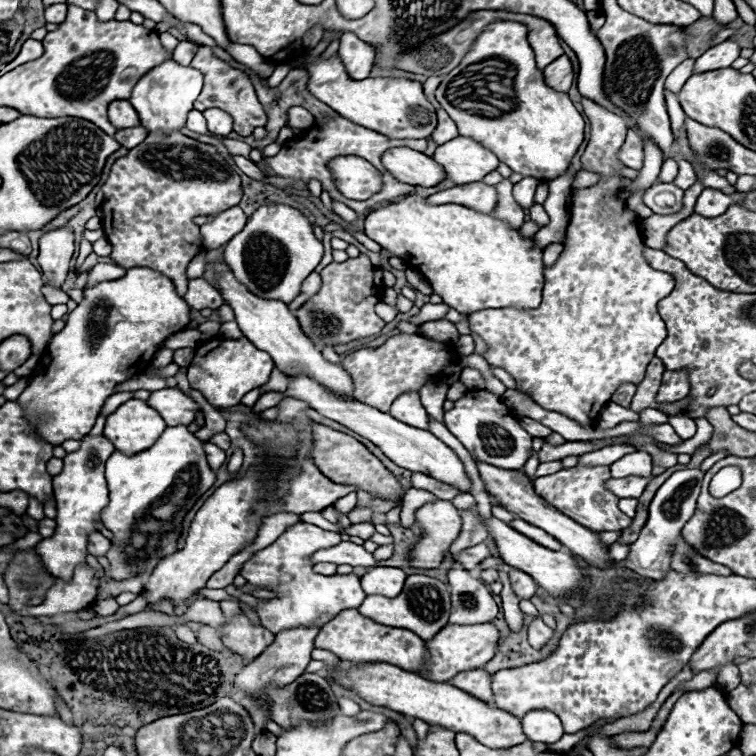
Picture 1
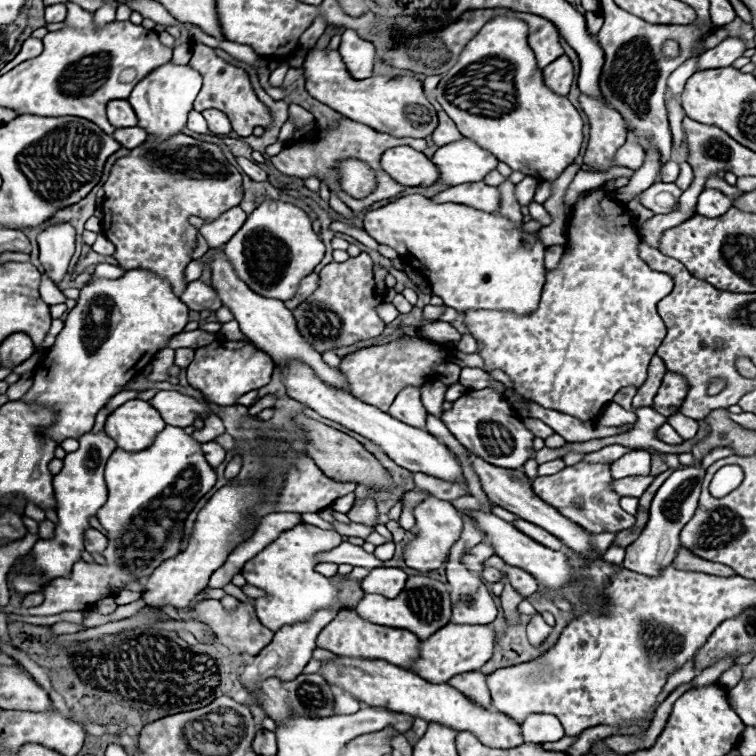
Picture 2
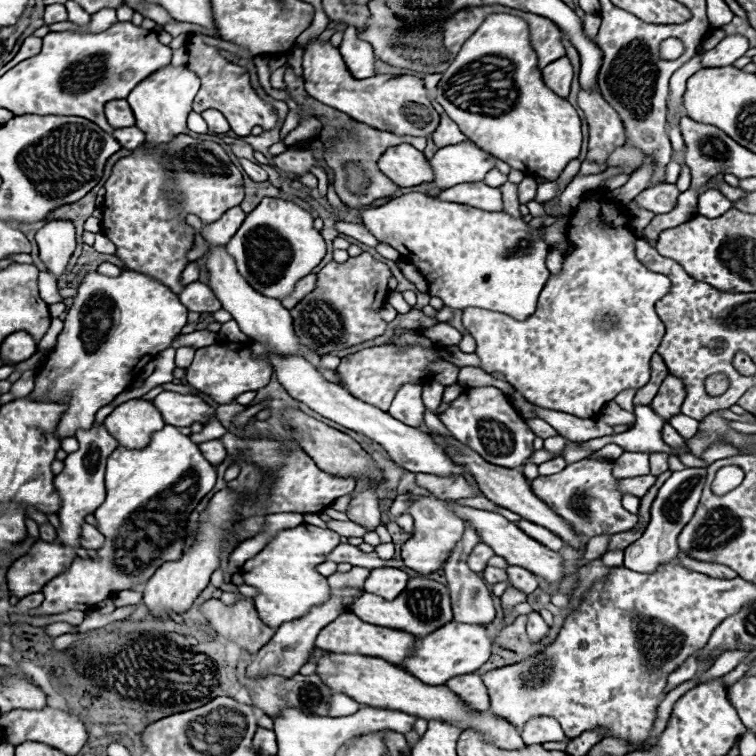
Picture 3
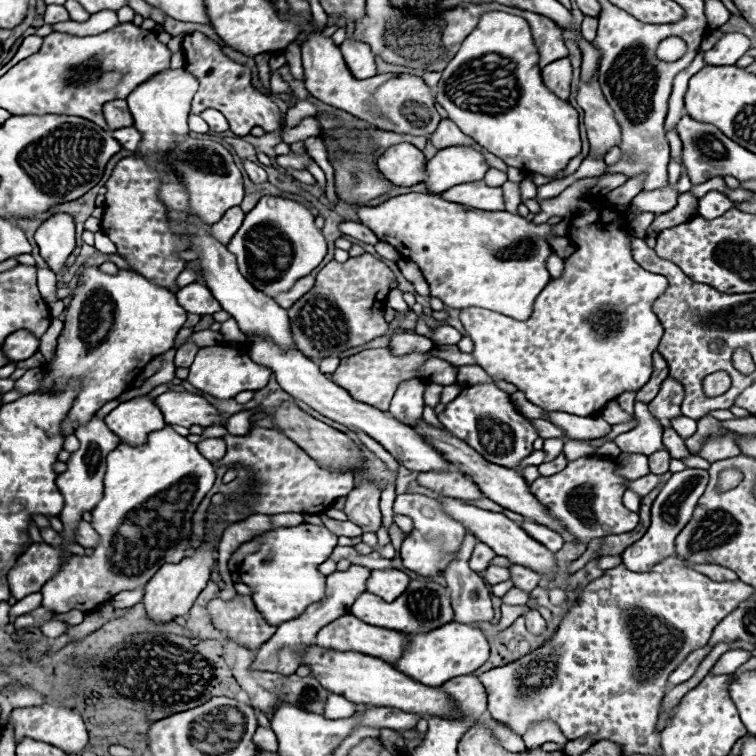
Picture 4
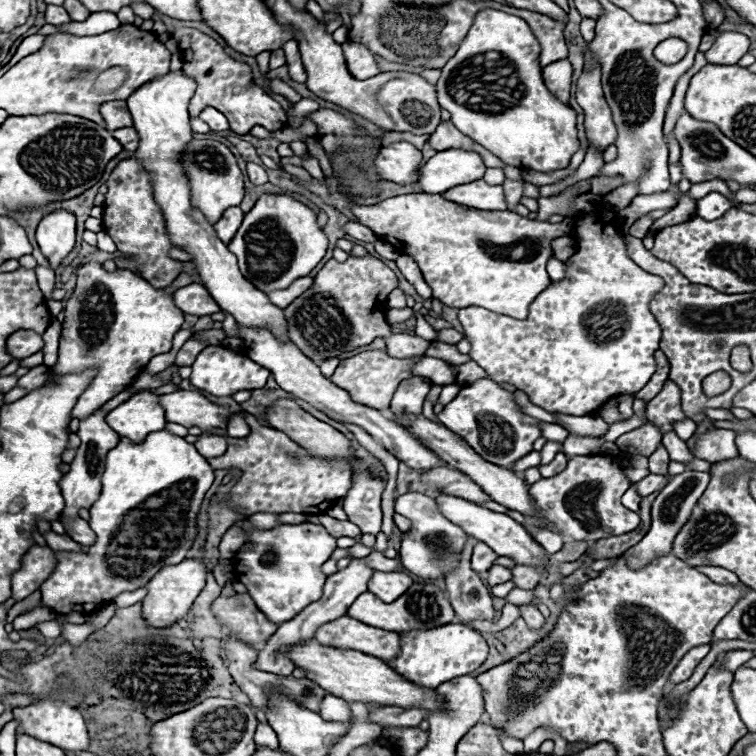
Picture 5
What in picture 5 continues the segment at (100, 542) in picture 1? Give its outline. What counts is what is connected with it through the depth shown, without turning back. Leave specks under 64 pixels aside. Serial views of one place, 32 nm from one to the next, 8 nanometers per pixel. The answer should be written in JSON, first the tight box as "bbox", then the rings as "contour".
{"bbox":[68,518,96,546],"contour":[[[76,518],[74,522],[70,522],[68,534],[72,536],[72,540],[76,540],[76,542],[82,544],[82,546],[92,546],[94,540],[96,540],[94,530],[92,530],[92,528],[88,526],[88,522],[82,520],[82,518]]]}

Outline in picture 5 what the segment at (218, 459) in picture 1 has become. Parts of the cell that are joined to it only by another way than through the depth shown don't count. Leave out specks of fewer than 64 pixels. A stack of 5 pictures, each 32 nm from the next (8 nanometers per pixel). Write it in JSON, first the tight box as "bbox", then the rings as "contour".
{"bbox":[194,433,226,458],"contour":[[[203,433],[200,435],[200,440],[194,444],[198,448],[198,452],[204,456],[204,458],[218,458],[224,454],[226,450],[226,438],[218,435],[208,435]]]}

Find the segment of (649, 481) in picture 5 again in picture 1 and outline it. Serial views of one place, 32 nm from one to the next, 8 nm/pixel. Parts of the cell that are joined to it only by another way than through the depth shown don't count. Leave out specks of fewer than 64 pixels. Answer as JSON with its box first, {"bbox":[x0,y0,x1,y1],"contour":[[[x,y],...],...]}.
{"bbox":[606,478,650,498],"contour":[[[610,478],[606,482],[606,488],[616,494],[618,498],[640,498],[640,494],[644,492],[646,484],[648,484],[650,478],[632,478],[632,480],[626,480],[626,478]]]}

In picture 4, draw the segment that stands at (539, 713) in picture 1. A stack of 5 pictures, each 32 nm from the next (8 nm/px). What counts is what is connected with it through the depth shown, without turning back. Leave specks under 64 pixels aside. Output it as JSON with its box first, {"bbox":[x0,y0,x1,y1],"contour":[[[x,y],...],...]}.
{"bbox":[522,720,568,748],"contour":[[[552,720],[534,722],[534,726],[530,726],[522,738],[524,738],[524,742],[526,742],[528,748],[542,746],[544,742],[556,742],[556,744],[561,746],[565,746],[568,742],[564,738],[564,734],[560,732],[560,728],[556,728],[556,724]]]}

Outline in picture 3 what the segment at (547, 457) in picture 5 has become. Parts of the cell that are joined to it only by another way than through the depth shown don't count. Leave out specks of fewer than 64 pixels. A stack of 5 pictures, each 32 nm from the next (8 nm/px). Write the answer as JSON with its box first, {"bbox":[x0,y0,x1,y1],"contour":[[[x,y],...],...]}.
{"bbox":[544,436,566,454],"contour":[[[550,436],[550,438],[544,440],[544,448],[550,450],[550,452],[554,452],[554,454],[562,452],[564,446],[566,446],[566,438],[562,438],[562,436]]]}

